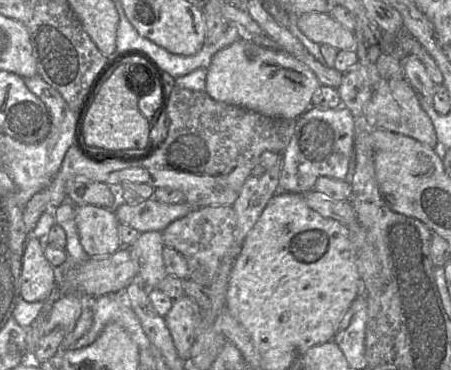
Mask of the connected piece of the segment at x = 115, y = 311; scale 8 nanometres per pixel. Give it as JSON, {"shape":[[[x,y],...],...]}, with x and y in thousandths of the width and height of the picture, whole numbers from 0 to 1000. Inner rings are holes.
{"shape":[[[246,792],[213,808],[191,808],[193,822],[206,841],[206,876],[160,935],[164,943],[204,930],[226,889],[246,870],[257,870],[271,881],[310,946],[335,941],[335,924],[322,903],[304,849],[284,822],[273,792]]]}

